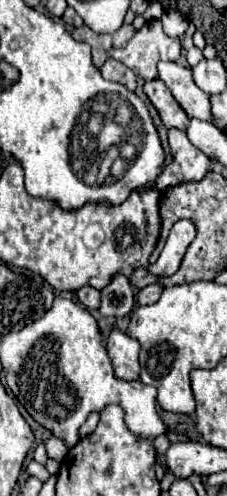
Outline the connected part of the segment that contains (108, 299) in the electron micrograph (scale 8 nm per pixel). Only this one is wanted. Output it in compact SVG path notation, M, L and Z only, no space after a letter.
M115 276L103 290L101 290L101 308L103 316L123 318L135 308L135 292L129 284L129 278Z

